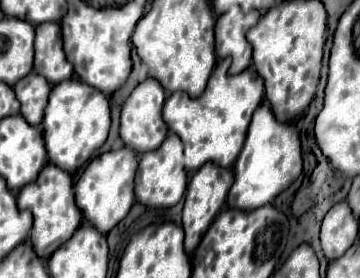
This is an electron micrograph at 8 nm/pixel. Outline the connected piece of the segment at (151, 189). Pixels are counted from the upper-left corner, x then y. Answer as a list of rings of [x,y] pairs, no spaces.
[[[167,134],[167,142],[159,150],[149,150],[141,154],[139,174],[135,174],[135,198],[137,202],[151,208],[169,208],[175,206],[187,188],[187,174],[183,168],[183,142],[177,134]]]

